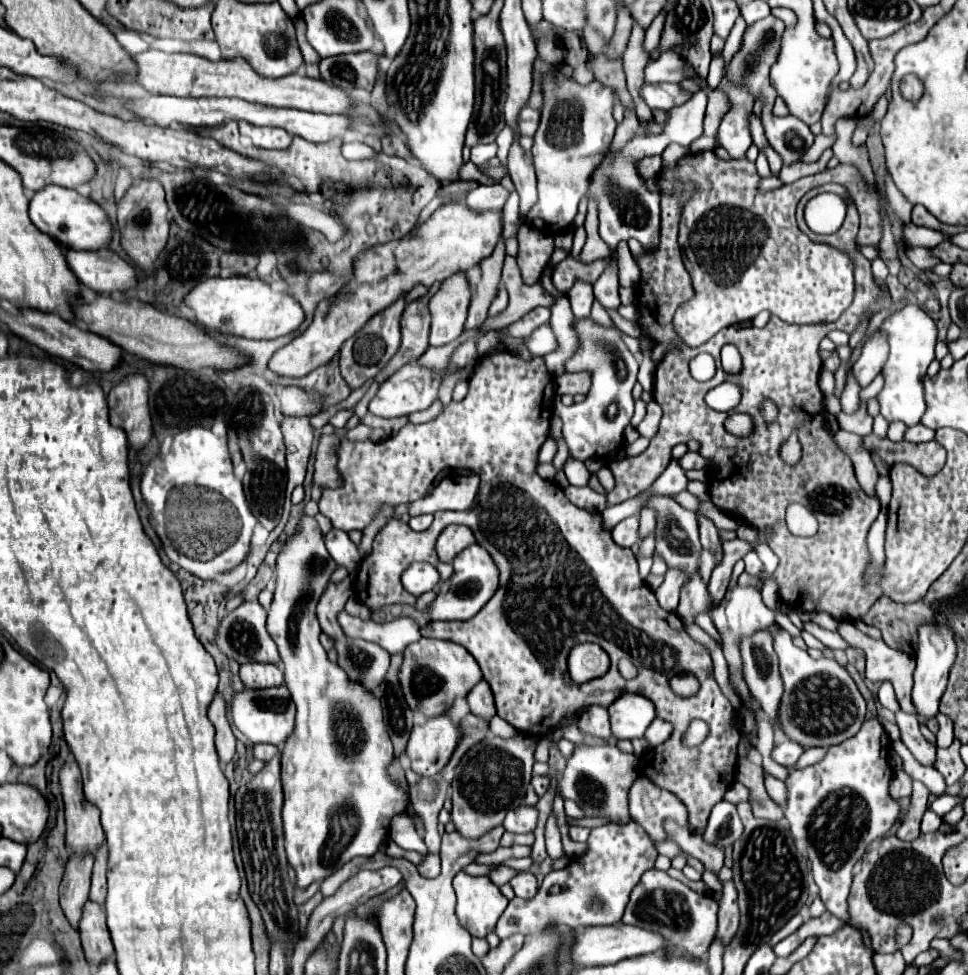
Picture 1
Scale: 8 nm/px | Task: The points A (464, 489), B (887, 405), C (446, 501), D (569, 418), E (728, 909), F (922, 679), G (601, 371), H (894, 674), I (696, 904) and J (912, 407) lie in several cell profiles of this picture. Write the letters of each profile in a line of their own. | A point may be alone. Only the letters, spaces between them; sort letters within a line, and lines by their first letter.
A C
B J
D G
E
F
H
I

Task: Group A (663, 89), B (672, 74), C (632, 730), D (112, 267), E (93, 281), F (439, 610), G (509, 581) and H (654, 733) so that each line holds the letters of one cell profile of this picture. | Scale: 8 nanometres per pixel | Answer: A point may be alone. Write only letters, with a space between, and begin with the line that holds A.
A
B
C
D E
F
G
H

